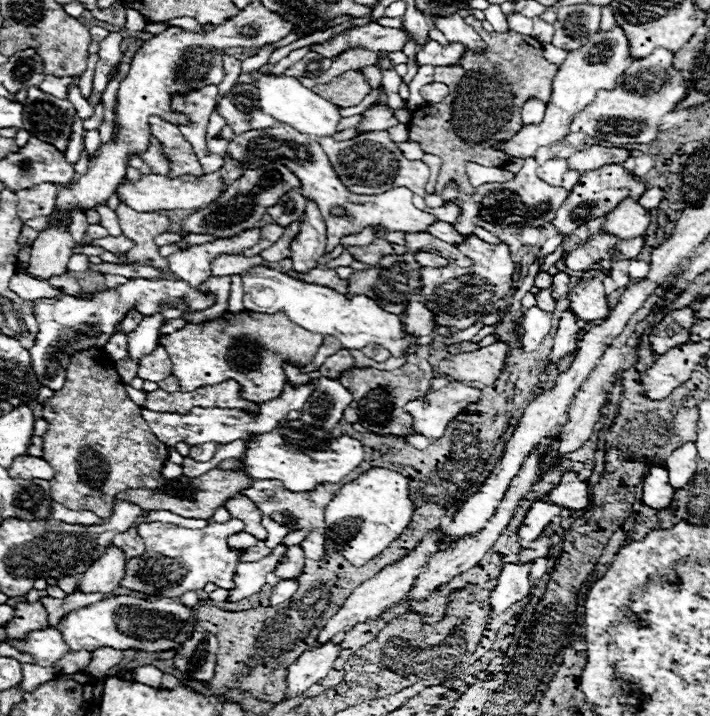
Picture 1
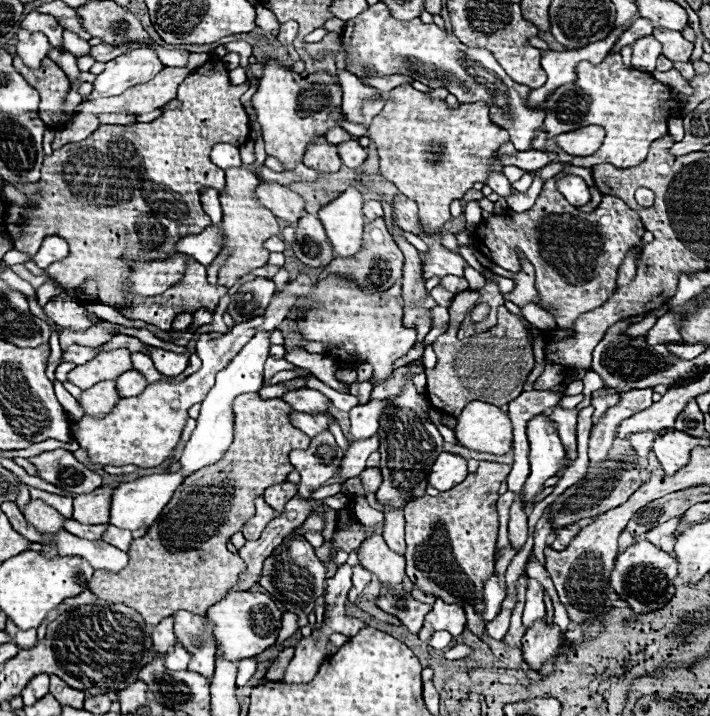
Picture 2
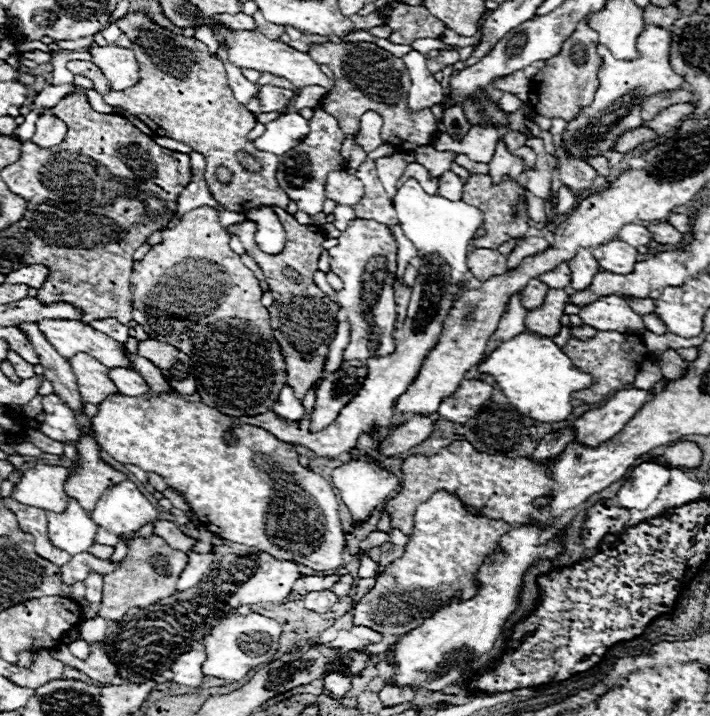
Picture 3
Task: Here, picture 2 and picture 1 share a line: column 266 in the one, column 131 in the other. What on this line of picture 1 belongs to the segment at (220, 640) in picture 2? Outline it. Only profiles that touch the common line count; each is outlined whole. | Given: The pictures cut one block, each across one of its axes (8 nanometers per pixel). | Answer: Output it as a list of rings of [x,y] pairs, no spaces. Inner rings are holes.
[[[112,596],[100,600],[100,604],[90,604],[78,610],[68,612],[64,620],[56,626],[64,642],[72,650],[96,650],[96,648],[116,648],[116,650],[180,650],[182,642],[194,632],[196,618],[190,614],[190,608],[182,606],[178,600],[140,600],[136,596]]]

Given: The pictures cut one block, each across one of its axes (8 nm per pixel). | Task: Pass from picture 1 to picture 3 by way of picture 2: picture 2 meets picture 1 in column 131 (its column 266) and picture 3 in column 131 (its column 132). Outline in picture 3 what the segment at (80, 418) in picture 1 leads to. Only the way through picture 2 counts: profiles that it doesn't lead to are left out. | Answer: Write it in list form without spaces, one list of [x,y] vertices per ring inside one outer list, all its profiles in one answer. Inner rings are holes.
[[[156,534],[148,538],[130,540],[128,554],[122,560],[122,564],[118,564],[116,572],[104,574],[104,596],[100,608],[96,608],[98,616],[120,622],[130,608],[148,608],[158,600],[172,596],[176,592],[176,582],[184,572],[186,564],[186,552],[168,546],[168,542]]]

